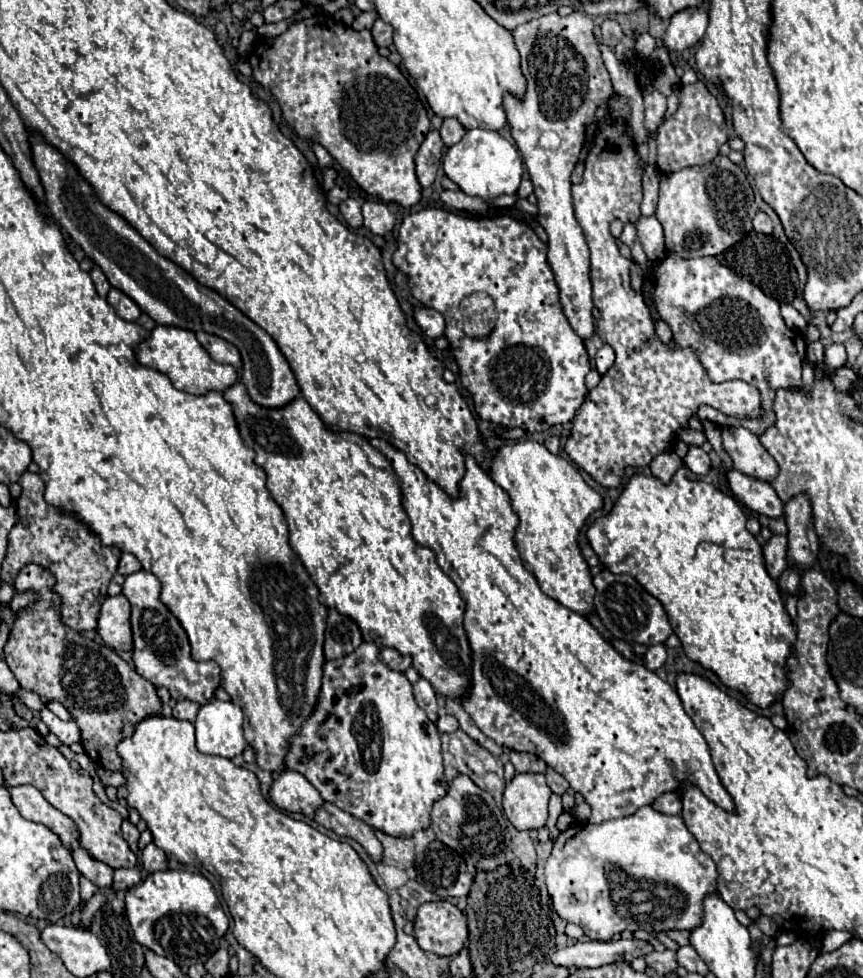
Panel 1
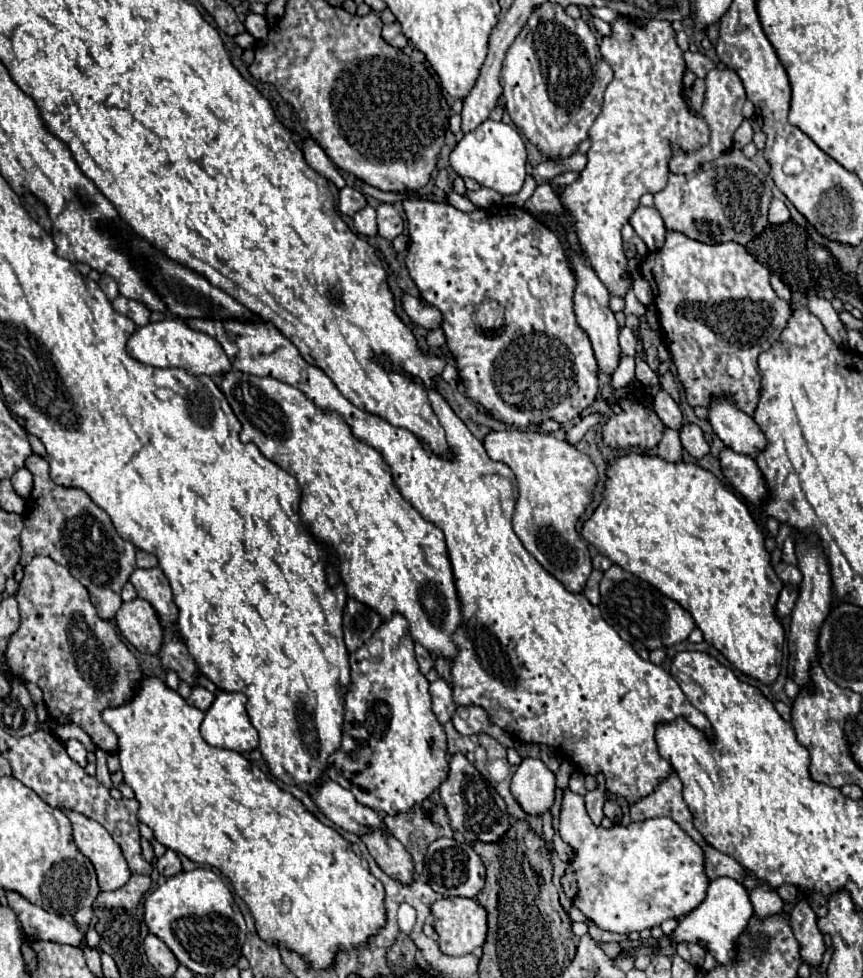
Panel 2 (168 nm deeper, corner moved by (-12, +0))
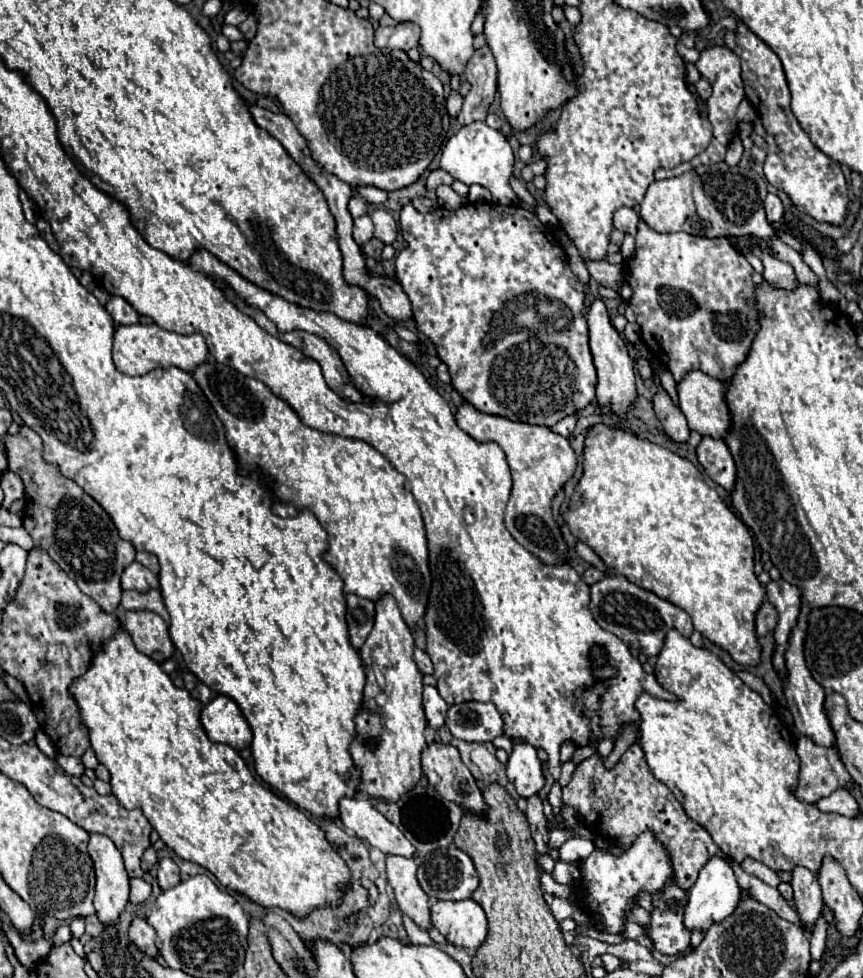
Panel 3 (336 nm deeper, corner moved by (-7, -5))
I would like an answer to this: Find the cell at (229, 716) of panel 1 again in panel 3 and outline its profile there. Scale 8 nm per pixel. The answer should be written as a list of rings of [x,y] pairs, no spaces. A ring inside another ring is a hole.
[[[217,695],[203,707],[201,723],[211,741],[231,745],[237,751],[245,749],[253,739],[251,727],[245,721],[239,705],[225,695]]]

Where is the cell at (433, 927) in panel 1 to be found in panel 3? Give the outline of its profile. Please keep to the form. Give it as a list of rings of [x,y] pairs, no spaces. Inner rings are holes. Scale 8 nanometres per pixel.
[[[473,899],[435,901],[431,905],[431,923],[455,947],[477,949],[487,937],[485,911]]]

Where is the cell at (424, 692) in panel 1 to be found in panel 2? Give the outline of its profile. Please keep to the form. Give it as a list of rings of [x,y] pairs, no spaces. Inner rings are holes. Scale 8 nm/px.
[[[438,678],[436,682],[430,684],[430,694],[432,694],[432,708],[434,708],[436,718],[442,724],[446,724],[456,710],[454,700],[452,700],[452,688],[442,678]]]

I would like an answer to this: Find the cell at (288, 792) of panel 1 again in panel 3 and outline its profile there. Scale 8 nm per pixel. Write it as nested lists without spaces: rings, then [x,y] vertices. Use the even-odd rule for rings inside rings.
[[[361,797],[341,799],[339,803],[341,823],[355,833],[357,837],[369,841],[369,845],[381,849],[385,855],[401,855],[401,857],[415,857],[415,847],[411,841],[387,821],[369,801]]]

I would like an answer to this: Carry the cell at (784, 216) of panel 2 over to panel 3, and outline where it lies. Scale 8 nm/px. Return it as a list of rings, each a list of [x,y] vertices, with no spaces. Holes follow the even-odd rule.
[[[775,193],[767,195],[767,199],[765,199],[765,213],[767,213],[769,223],[781,221],[781,217],[783,217],[783,203],[781,203],[781,199]]]

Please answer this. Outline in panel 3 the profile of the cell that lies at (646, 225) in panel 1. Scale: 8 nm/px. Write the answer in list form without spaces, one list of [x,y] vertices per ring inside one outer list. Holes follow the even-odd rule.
[[[623,207],[623,209],[617,209],[615,215],[613,215],[613,227],[623,231],[623,233],[631,233],[635,235],[637,233],[637,223],[639,223],[639,215],[629,209],[629,207]]]

